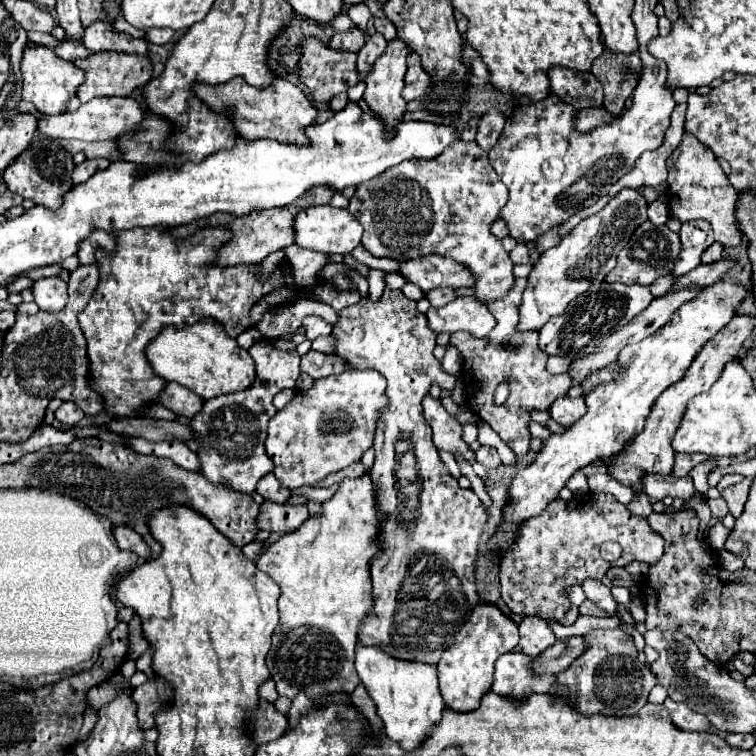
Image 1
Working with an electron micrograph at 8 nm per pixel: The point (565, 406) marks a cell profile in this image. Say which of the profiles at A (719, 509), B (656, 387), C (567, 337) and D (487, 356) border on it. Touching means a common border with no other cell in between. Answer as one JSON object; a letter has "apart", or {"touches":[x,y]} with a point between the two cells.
{"A":"apart","B":{"touches":[583,414]},"C":"apart","D":{"touches":[555,400]}}

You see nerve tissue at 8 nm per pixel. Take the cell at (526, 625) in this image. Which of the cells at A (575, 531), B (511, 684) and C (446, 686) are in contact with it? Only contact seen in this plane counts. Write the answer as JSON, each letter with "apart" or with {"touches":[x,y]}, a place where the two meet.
{"A":{"touches":[536,616]},"B":{"touches":[525,653]},"C":{"touches":[519,637]}}

